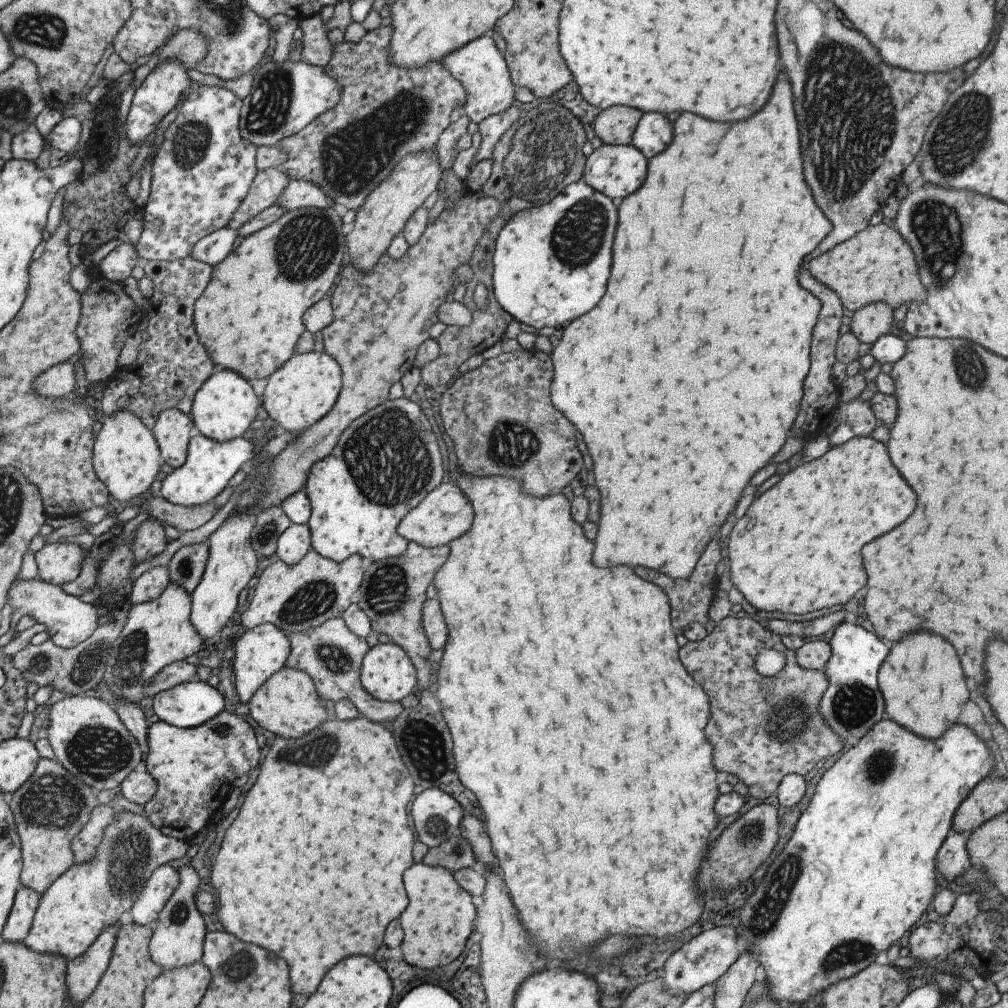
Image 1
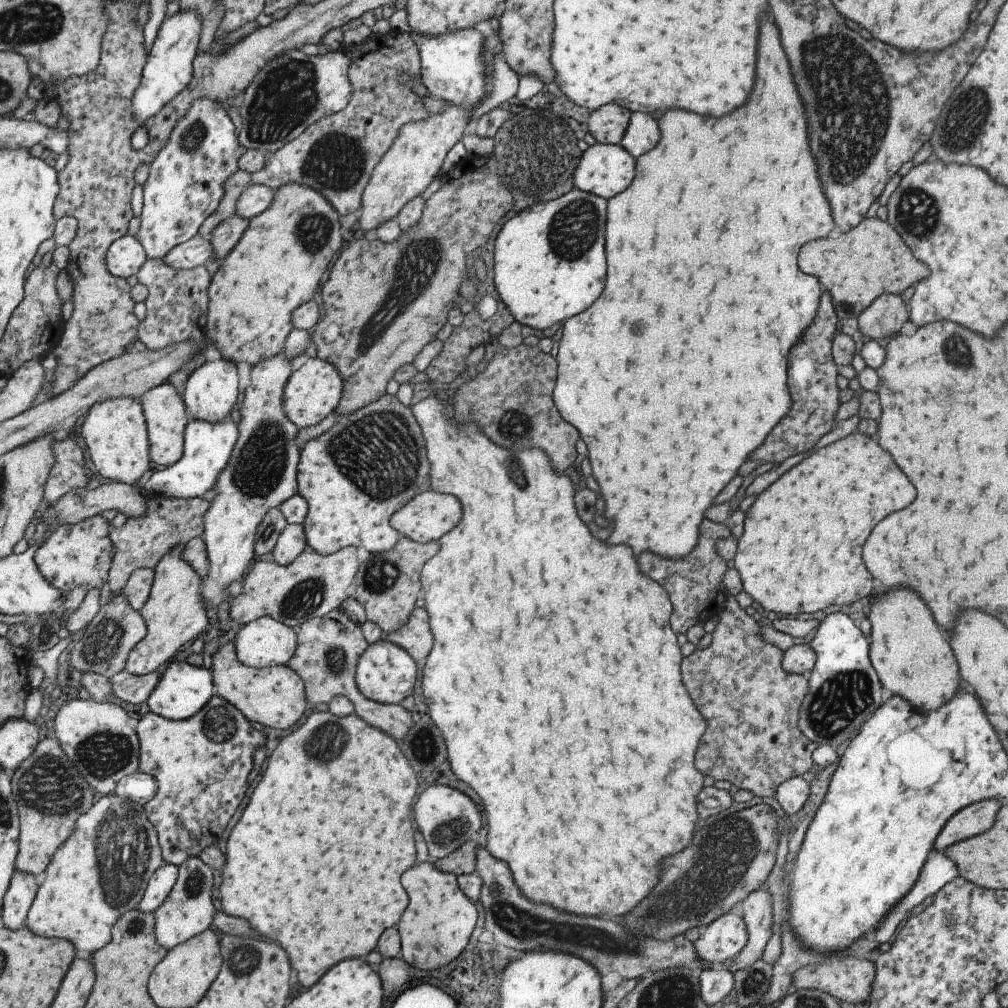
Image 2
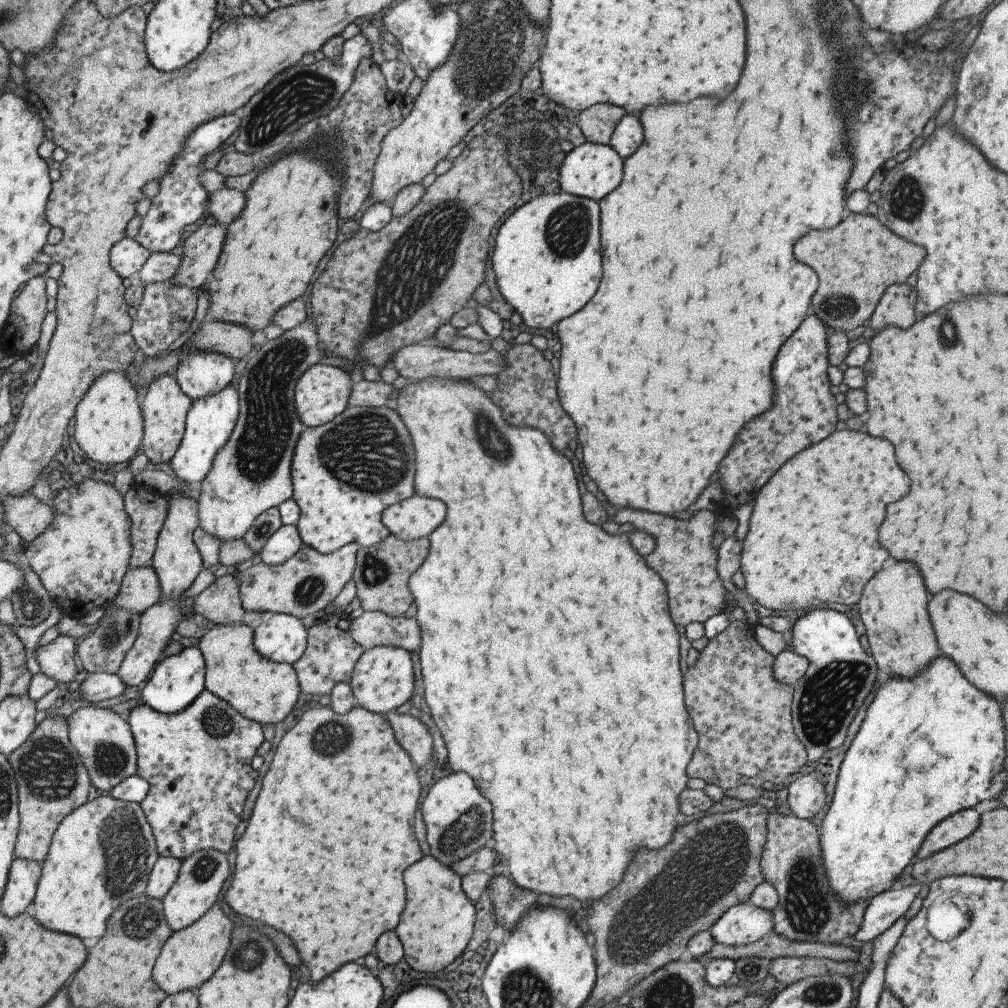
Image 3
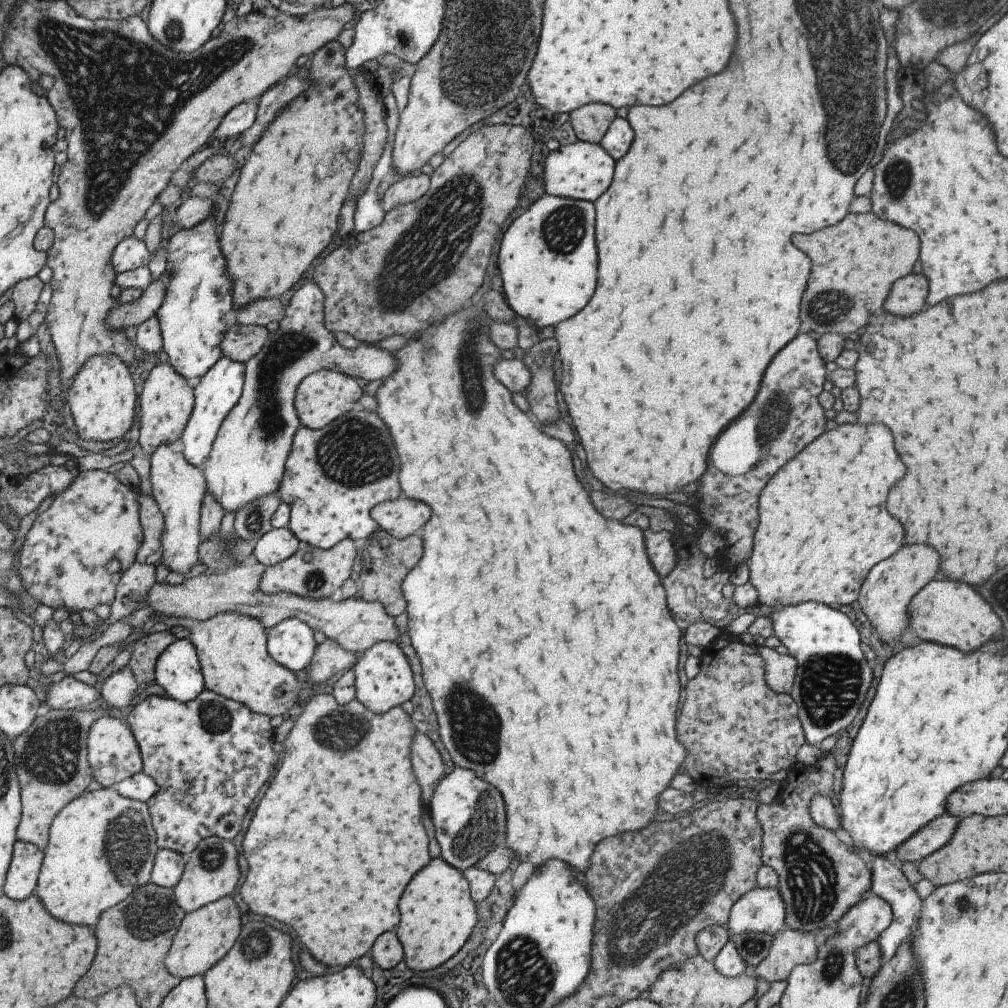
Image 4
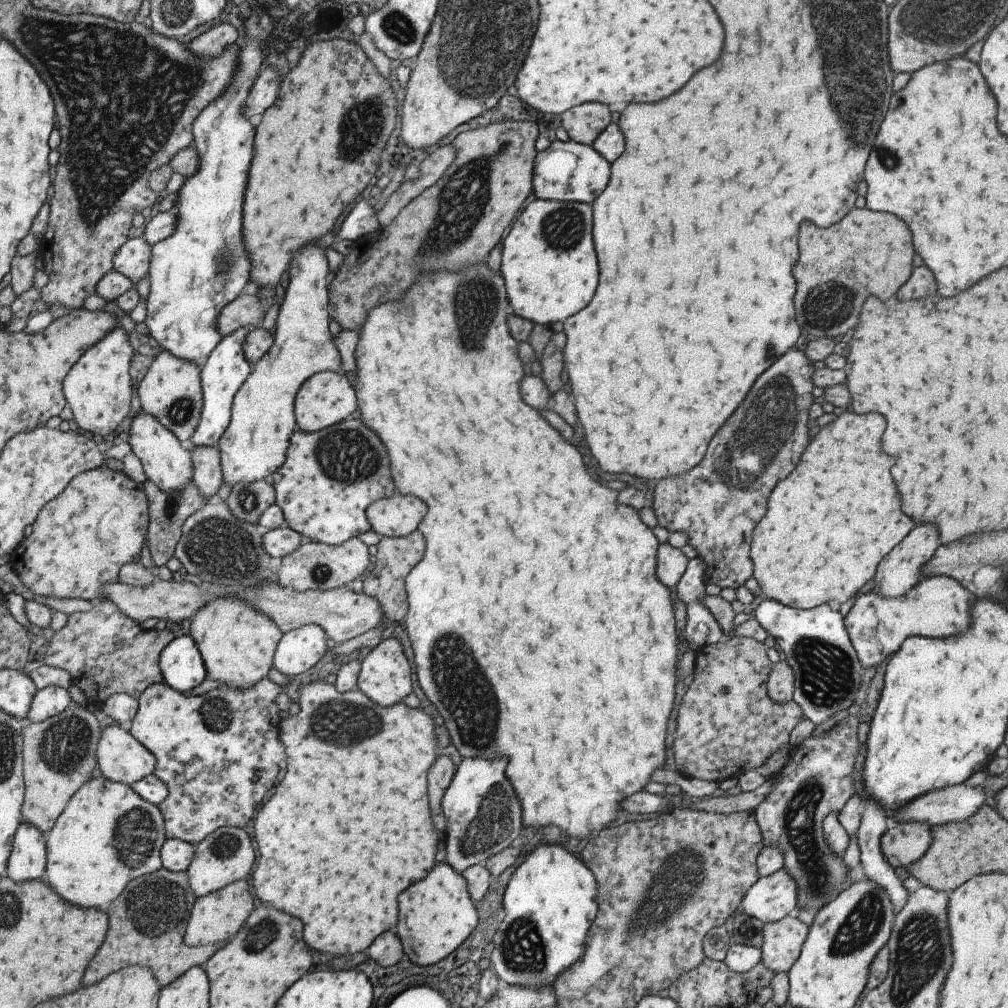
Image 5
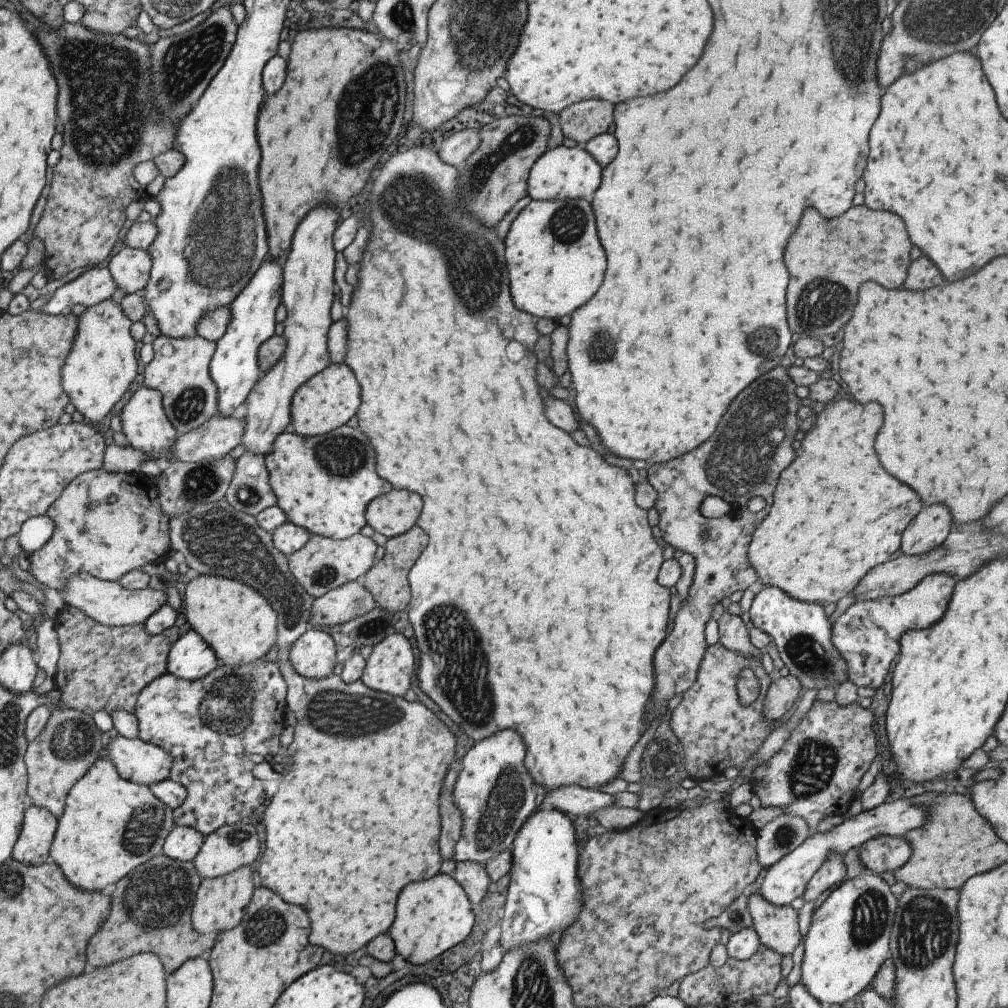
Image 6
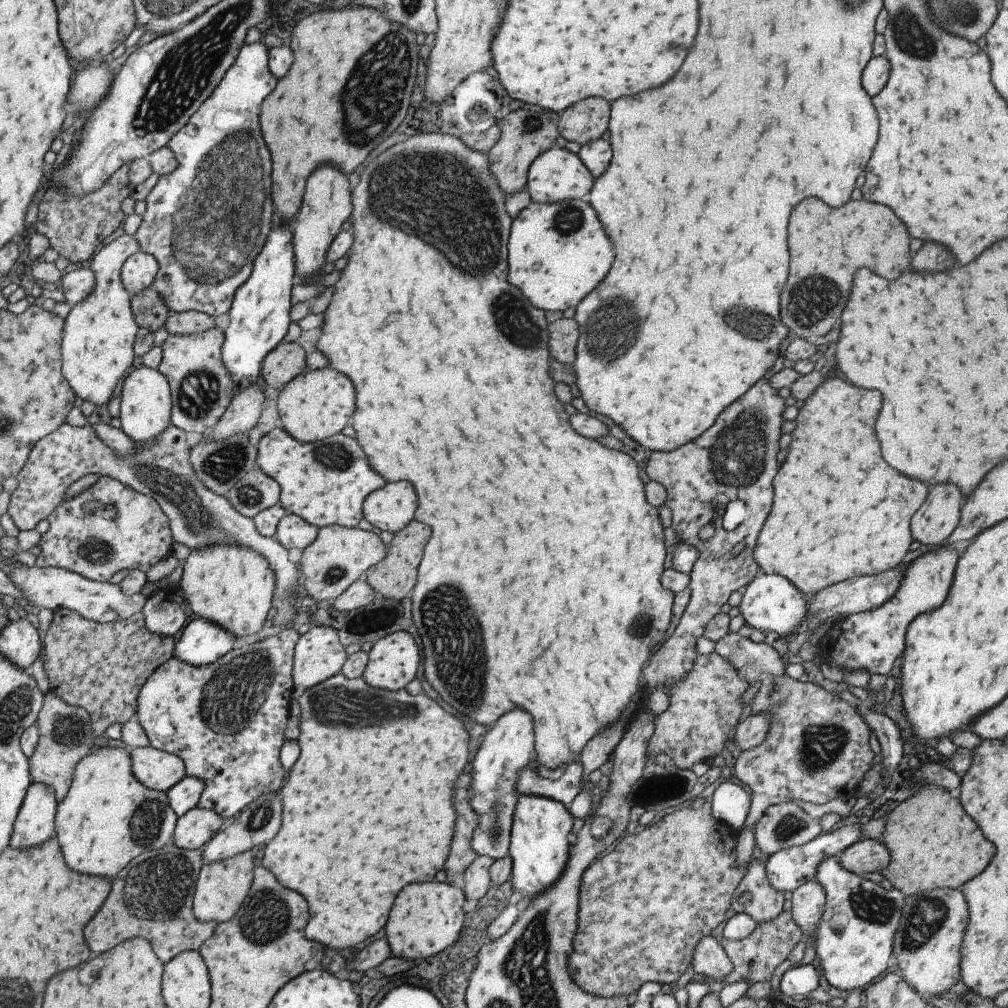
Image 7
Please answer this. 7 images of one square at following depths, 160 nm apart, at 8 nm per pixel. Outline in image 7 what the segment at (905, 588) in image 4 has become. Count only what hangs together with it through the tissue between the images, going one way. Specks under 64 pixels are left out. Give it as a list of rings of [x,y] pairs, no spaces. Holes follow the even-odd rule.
[[[935,484],[931,494],[910,518],[912,540],[917,540],[923,549],[941,545],[958,523],[961,494],[955,484]]]

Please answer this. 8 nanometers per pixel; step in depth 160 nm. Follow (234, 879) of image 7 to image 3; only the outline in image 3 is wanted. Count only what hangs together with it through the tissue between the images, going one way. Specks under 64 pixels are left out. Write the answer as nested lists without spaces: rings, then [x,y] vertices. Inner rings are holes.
[[[215,903],[197,922],[183,930],[172,932],[153,964],[151,974],[153,984],[157,984],[157,988],[161,988],[166,996],[185,990],[196,991],[205,980],[209,980],[209,976],[213,976],[213,972],[223,961],[230,944],[230,934],[233,932],[231,930],[233,930],[231,920]]]

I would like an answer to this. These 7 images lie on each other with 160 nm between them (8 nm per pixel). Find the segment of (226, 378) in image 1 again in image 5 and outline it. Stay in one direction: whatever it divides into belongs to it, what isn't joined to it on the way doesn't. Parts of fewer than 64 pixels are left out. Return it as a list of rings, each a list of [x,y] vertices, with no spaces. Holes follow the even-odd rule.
[[[253,2],[250,5],[254,7],[250,8],[250,15],[240,25],[243,30],[238,40],[236,65],[224,91],[206,104],[191,123],[191,146],[196,152],[198,165],[195,172],[184,178],[181,188],[176,192],[177,199],[172,208],[174,229],[169,236],[150,245],[150,261],[146,272],[149,293],[146,299],[145,327],[147,326],[150,337],[161,348],[172,352],[178,359],[193,361],[199,368],[221,338],[216,329],[219,311],[239,296],[243,286],[250,280],[250,258],[241,236],[241,204],[247,184],[247,168],[253,156],[253,128],[242,109],[253,80],[266,65],[263,58],[268,54],[267,44],[275,26],[271,16],[266,13],[267,9],[260,7],[259,3],[261,2]]]

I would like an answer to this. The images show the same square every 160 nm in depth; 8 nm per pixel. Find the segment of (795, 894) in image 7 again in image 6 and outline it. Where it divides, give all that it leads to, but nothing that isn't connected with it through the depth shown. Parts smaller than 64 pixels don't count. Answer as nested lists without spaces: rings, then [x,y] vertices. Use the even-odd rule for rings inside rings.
[[[830,855],[815,871],[800,896],[805,902],[817,900],[819,894],[823,894],[827,888],[831,888],[835,882],[844,878],[845,868],[843,867],[842,858],[838,855]]]

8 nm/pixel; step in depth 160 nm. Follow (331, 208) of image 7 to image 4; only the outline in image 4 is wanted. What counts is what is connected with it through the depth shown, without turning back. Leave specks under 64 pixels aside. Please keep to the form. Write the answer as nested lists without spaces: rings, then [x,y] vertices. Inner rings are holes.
[[[305,281],[288,300],[277,330],[269,333],[260,351],[244,362],[241,394],[228,415],[221,421],[208,452],[205,470],[202,471],[206,490],[215,497],[224,512],[234,514],[237,509],[248,505],[253,499],[277,490],[293,435],[301,426],[294,409],[294,394],[304,376],[321,369],[329,369],[353,378],[373,381],[381,380],[389,376],[389,372],[393,372],[394,360],[389,356],[389,352],[383,352],[365,342],[351,349],[341,347],[335,341],[334,334],[325,328],[323,317],[324,294],[316,284]]]

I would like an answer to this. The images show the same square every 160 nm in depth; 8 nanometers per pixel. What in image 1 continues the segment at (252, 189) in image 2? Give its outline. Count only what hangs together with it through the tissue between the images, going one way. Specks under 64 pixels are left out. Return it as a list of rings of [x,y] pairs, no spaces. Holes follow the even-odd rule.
[[[290,180],[287,186],[283,188],[285,192],[281,192],[281,196],[277,196],[277,206],[291,211],[297,208],[317,208],[317,210],[325,210],[325,208],[336,208],[333,200],[329,200],[325,196],[325,190],[321,192],[317,186],[313,186],[306,181]]]

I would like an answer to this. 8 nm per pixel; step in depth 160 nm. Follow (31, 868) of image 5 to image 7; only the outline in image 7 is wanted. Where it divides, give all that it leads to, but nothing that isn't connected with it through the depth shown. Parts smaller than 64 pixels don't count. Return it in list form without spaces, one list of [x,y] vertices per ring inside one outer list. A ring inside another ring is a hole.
[[[33,783],[25,793],[25,804],[17,811],[17,828],[13,831],[13,848],[26,849],[44,843],[54,834],[56,800],[53,789],[45,783]]]

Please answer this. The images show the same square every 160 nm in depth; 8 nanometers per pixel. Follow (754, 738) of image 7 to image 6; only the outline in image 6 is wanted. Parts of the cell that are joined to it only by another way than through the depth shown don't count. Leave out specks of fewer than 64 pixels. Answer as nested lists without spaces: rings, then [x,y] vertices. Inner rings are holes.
[[[793,675],[779,677],[769,682],[762,702],[761,716],[768,721],[777,721],[791,708],[801,687],[800,680]]]

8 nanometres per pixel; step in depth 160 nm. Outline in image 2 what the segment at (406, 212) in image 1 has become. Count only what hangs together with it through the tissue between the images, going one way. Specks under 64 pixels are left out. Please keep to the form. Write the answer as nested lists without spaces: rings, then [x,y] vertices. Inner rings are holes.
[[[447,103],[441,112],[429,113],[424,119],[401,126],[381,160],[373,167],[361,193],[356,214],[360,229],[370,232],[378,224],[395,218],[403,204],[427,188],[433,177],[439,175],[445,154],[468,131],[471,112],[461,105]]]

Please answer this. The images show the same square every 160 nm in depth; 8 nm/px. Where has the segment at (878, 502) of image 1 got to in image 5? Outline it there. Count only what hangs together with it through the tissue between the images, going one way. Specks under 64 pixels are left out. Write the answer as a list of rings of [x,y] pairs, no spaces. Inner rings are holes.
[[[843,412],[836,416],[831,423],[824,425],[816,433],[815,438],[809,442],[805,452],[799,458],[799,464],[795,470],[785,476],[779,484],[776,484],[769,493],[766,500],[766,511],[763,518],[755,525],[752,530],[751,542],[749,545],[748,555],[752,562],[752,577],[755,578],[760,588],[760,598],[776,600],[785,606],[796,609],[810,609],[827,602],[837,602],[843,604],[849,600],[867,580],[874,577],[877,565],[880,560],[913,528],[911,518],[903,516],[899,510],[901,500],[897,494],[897,488],[891,480],[889,468],[893,464],[893,458],[883,454],[879,450],[879,438],[885,430],[885,420],[881,414],[869,412],[869,414],[853,414],[853,412]]]

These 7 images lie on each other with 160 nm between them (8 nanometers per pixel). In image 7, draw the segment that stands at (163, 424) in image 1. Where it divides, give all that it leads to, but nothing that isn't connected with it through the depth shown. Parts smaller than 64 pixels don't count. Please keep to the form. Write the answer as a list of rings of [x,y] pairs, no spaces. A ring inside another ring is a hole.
[[[211,327],[192,335],[168,335],[161,346],[161,361],[156,369],[167,379],[170,388],[170,424],[189,434],[209,432],[239,391],[222,363],[220,350],[223,339],[223,331],[218,327]]]

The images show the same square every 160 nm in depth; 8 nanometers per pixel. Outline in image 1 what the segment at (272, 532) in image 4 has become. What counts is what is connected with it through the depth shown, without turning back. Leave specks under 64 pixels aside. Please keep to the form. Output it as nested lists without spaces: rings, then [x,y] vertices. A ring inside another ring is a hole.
[[[290,524],[277,540],[274,558],[284,564],[296,564],[310,550],[310,533],[306,525]]]

